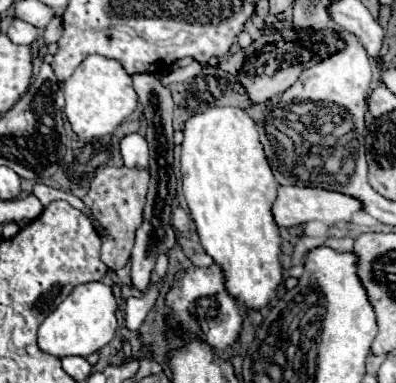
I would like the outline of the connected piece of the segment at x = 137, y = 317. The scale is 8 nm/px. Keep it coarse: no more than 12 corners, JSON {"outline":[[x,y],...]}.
{"outline":[[163,279],[151,283],[145,297],[127,299],[127,327],[135,331],[163,289]]}

